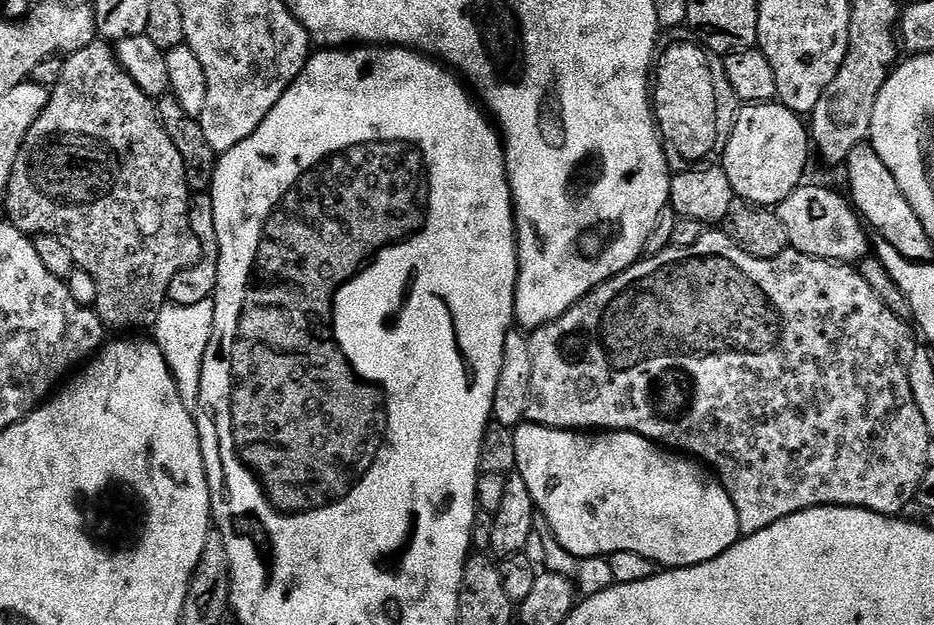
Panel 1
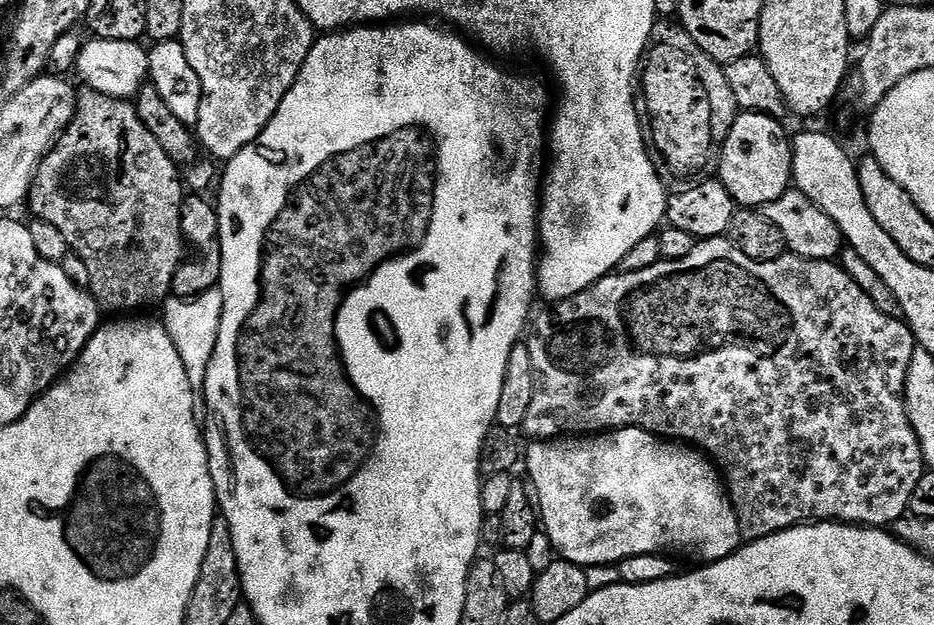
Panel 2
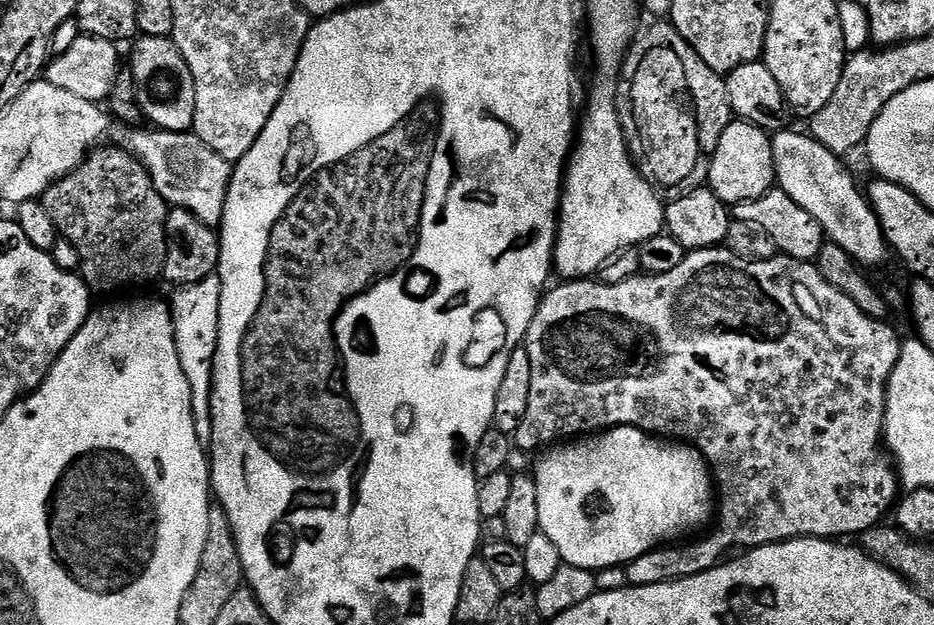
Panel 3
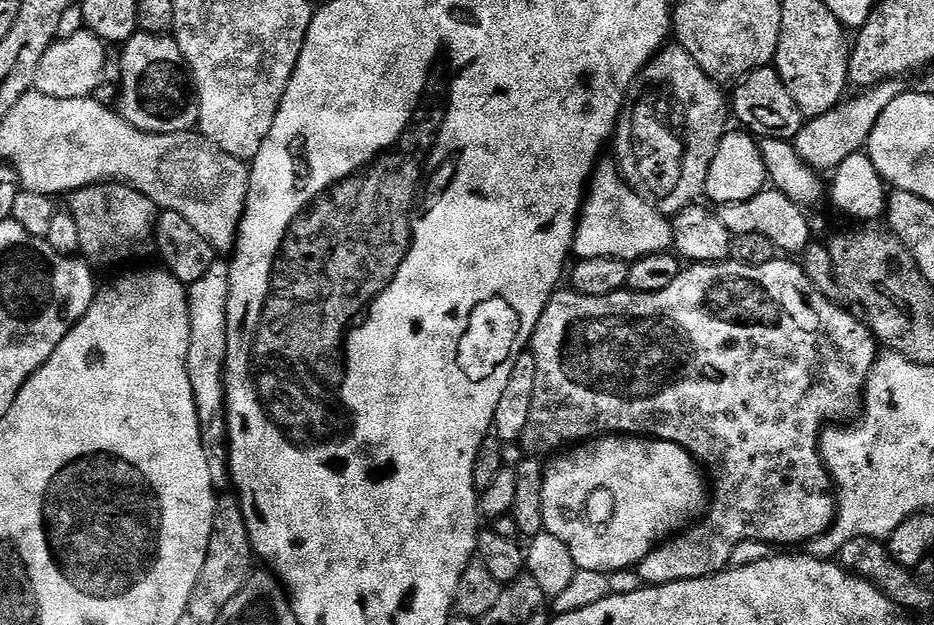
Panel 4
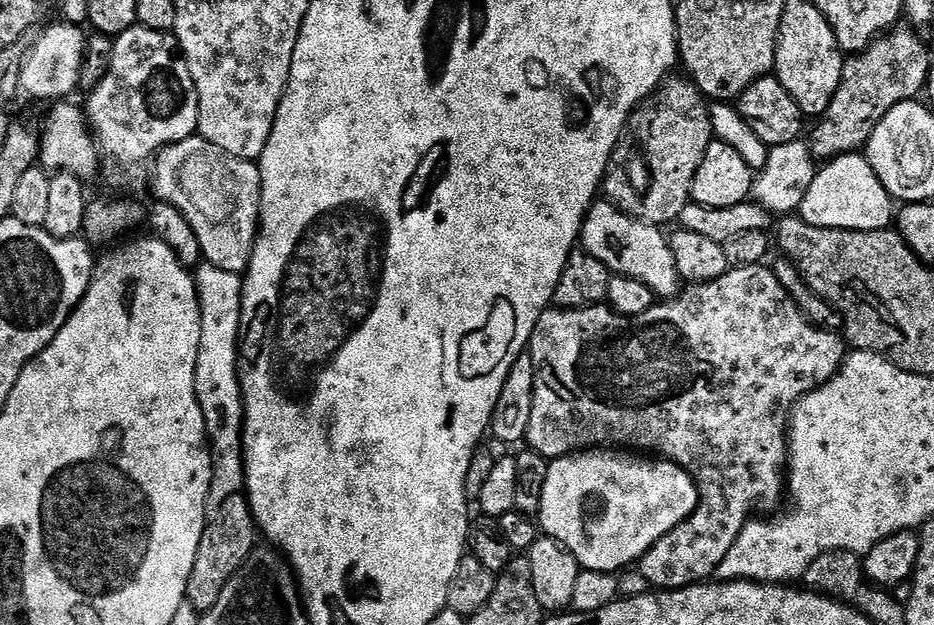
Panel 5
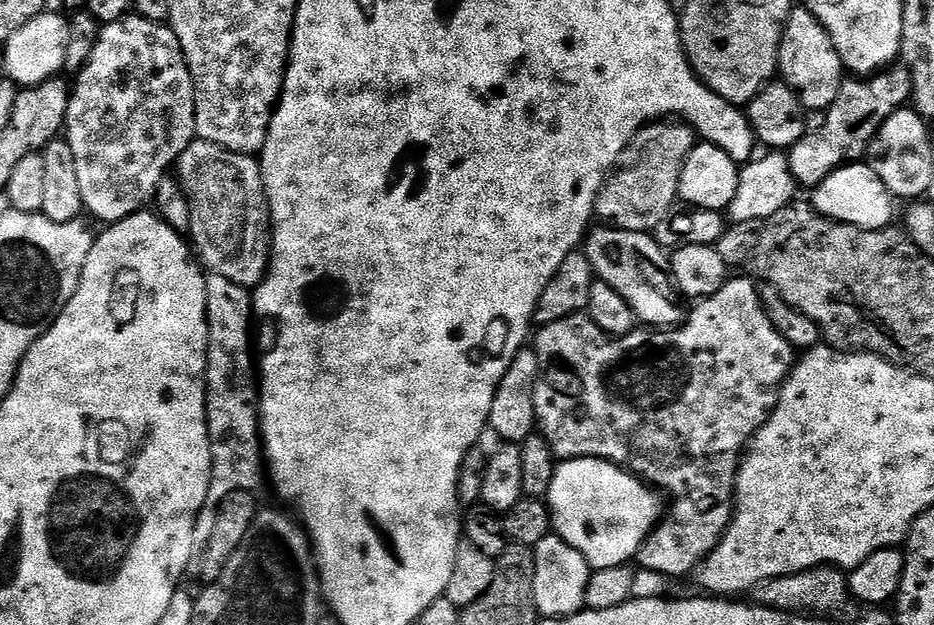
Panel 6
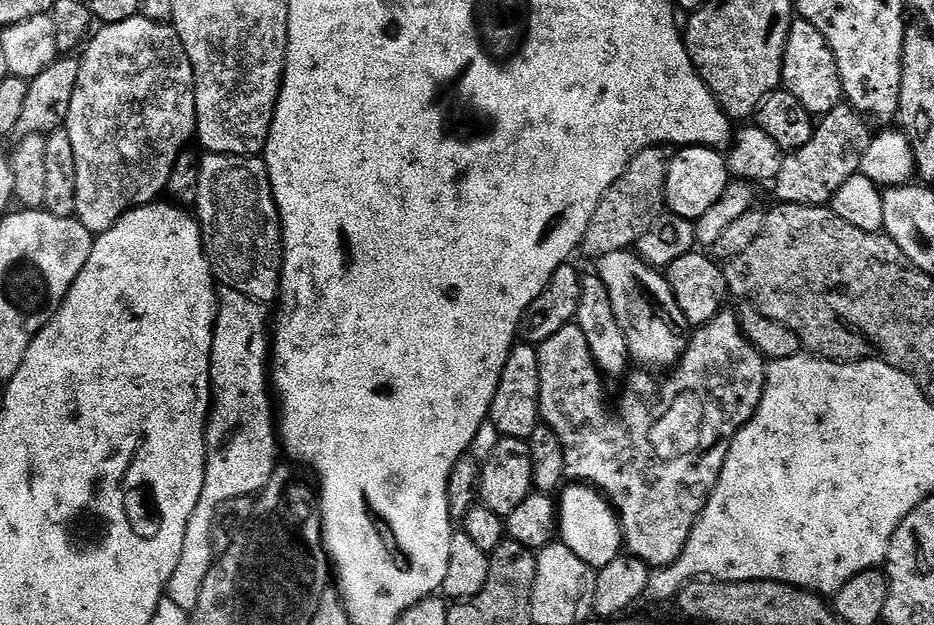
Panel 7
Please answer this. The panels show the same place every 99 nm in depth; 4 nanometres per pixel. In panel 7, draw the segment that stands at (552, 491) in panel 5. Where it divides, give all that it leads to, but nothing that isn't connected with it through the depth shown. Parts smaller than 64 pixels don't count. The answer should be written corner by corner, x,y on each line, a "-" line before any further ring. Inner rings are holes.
584,482
569,483
559,493
558,536
564,539
563,547
592,570
610,566
610,562
614,562
622,552
621,525
617,513
595,487

